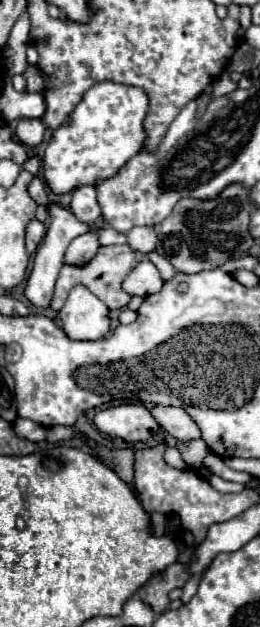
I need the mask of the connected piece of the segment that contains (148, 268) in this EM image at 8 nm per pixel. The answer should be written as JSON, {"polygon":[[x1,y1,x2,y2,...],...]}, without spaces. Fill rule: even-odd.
{"polygon":[[142,259,142,263,138,263,134,271,130,271,130,275,126,275,126,279,122,281,122,289,128,295,138,295,138,297,158,293,162,285,164,283,160,279,158,269,148,259]]}

